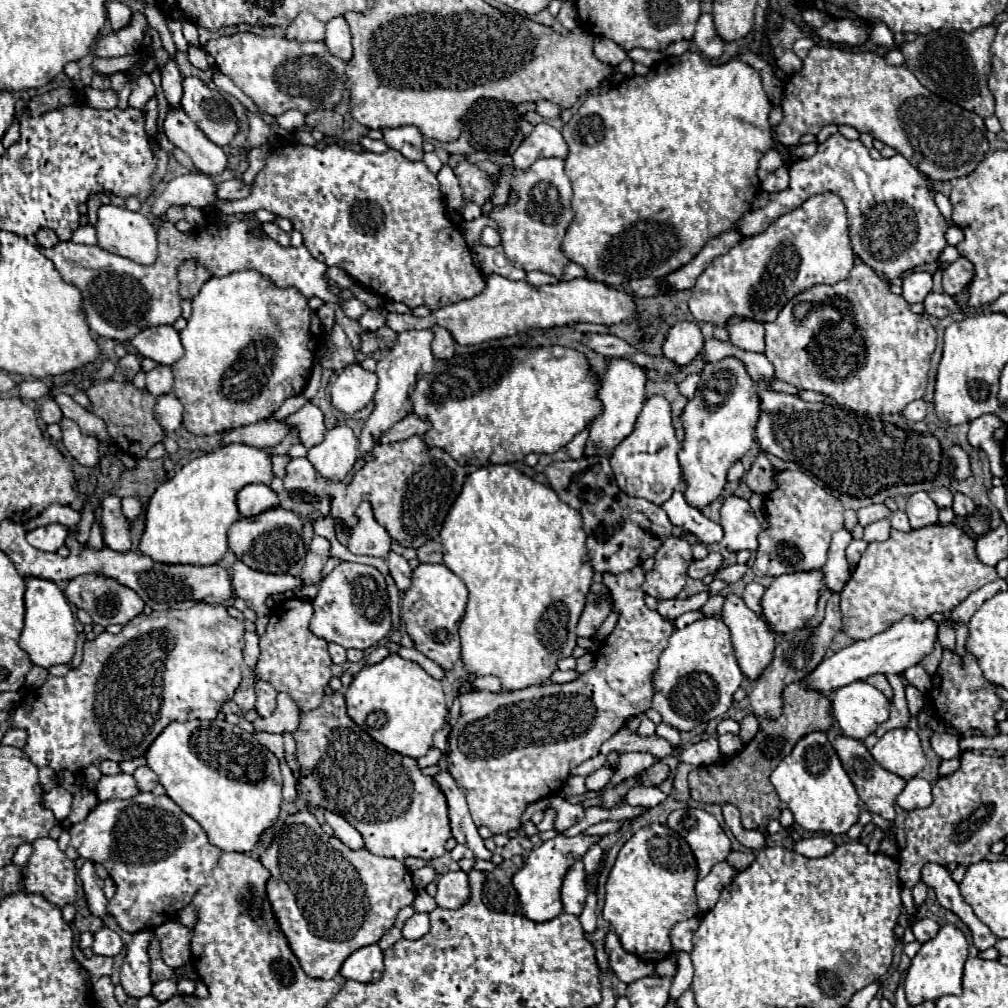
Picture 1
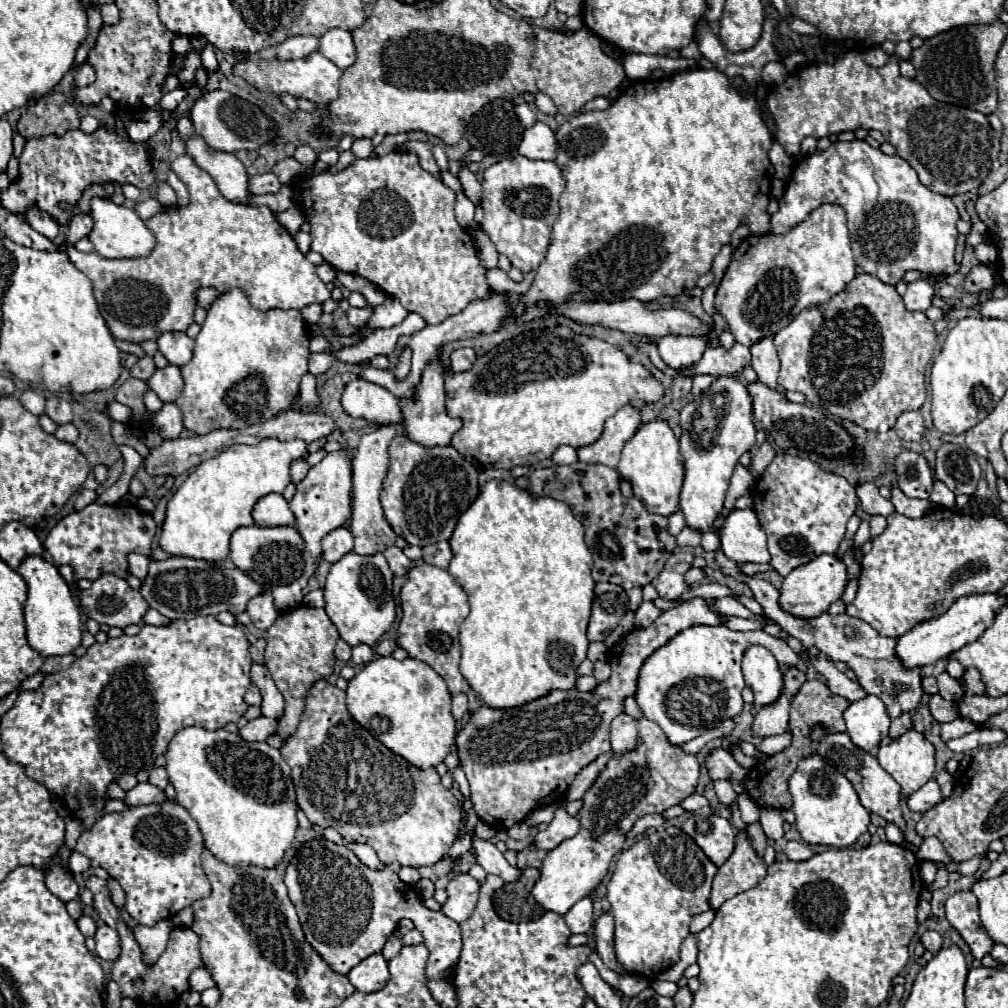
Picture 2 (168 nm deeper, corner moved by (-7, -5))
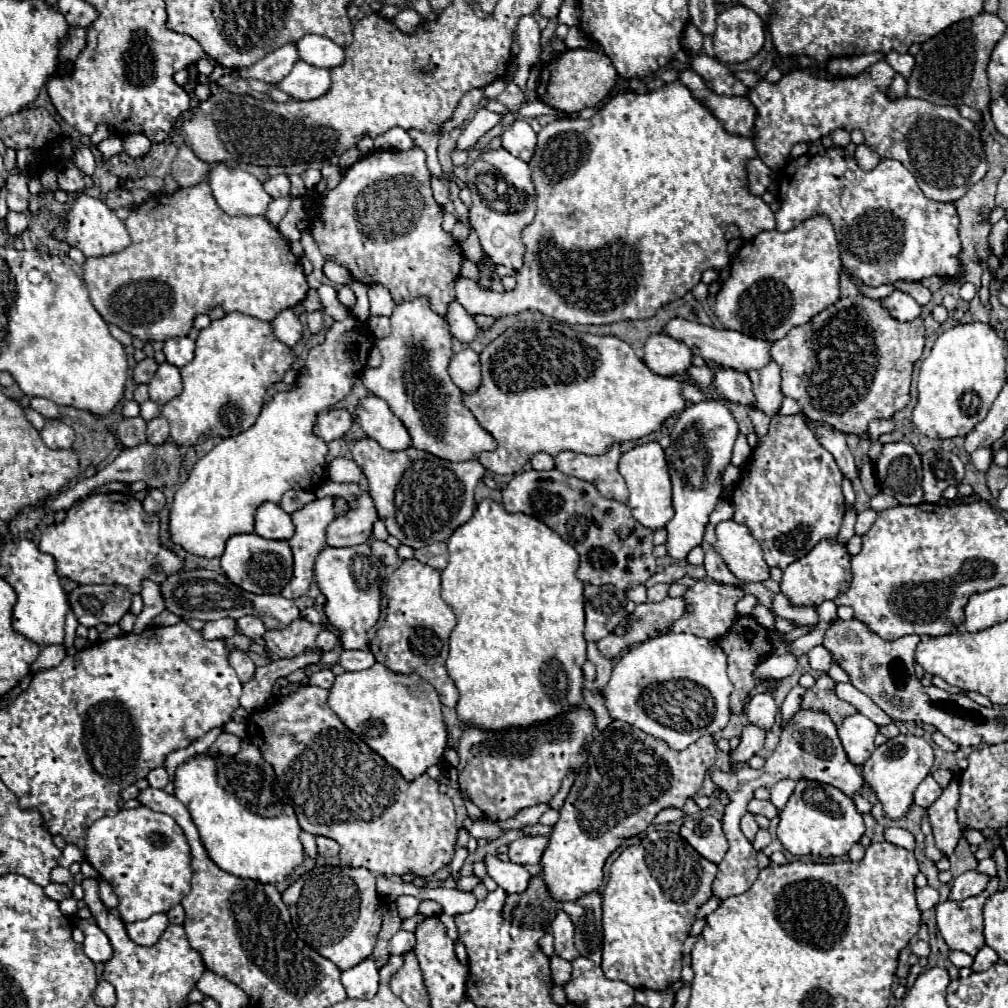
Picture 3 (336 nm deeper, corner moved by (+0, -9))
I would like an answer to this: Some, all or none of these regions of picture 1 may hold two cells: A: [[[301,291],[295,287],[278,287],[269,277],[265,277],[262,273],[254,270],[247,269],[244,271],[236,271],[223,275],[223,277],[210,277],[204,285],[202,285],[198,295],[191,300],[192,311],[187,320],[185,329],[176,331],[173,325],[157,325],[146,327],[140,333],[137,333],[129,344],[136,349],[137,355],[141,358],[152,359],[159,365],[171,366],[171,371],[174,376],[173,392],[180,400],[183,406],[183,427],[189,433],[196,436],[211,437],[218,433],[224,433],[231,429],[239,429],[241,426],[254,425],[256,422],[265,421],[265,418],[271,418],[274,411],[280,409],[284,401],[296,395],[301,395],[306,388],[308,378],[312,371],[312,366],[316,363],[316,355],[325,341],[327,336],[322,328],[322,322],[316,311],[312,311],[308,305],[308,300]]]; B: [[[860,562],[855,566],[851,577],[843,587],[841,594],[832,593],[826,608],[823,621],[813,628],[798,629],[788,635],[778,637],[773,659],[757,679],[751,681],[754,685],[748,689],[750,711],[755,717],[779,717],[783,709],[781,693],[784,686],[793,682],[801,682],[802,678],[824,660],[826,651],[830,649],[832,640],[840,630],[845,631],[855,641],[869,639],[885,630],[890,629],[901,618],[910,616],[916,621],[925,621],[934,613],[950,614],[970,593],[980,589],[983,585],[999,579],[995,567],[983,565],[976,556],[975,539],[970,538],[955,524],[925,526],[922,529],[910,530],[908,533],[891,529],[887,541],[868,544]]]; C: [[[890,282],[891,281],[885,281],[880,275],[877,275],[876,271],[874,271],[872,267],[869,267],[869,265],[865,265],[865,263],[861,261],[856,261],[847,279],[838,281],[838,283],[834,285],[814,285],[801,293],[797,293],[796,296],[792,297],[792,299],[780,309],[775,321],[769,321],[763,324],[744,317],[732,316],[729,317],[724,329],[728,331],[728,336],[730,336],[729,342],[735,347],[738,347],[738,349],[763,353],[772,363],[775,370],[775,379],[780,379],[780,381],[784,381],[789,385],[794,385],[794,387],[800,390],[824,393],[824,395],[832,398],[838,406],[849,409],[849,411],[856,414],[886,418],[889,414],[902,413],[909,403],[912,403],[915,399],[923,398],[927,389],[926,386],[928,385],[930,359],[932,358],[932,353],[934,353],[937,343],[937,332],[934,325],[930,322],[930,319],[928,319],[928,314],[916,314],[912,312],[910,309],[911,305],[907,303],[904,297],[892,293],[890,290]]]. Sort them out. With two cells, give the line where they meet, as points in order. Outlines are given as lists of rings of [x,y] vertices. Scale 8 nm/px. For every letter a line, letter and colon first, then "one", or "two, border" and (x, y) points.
A: two, border (179, 332), (178, 336), (184, 352), (178, 360), (170, 365)
B: two, border (840, 594), (839, 608), (843, 629)
C: two, border (764, 324), (764, 339), (763, 353)

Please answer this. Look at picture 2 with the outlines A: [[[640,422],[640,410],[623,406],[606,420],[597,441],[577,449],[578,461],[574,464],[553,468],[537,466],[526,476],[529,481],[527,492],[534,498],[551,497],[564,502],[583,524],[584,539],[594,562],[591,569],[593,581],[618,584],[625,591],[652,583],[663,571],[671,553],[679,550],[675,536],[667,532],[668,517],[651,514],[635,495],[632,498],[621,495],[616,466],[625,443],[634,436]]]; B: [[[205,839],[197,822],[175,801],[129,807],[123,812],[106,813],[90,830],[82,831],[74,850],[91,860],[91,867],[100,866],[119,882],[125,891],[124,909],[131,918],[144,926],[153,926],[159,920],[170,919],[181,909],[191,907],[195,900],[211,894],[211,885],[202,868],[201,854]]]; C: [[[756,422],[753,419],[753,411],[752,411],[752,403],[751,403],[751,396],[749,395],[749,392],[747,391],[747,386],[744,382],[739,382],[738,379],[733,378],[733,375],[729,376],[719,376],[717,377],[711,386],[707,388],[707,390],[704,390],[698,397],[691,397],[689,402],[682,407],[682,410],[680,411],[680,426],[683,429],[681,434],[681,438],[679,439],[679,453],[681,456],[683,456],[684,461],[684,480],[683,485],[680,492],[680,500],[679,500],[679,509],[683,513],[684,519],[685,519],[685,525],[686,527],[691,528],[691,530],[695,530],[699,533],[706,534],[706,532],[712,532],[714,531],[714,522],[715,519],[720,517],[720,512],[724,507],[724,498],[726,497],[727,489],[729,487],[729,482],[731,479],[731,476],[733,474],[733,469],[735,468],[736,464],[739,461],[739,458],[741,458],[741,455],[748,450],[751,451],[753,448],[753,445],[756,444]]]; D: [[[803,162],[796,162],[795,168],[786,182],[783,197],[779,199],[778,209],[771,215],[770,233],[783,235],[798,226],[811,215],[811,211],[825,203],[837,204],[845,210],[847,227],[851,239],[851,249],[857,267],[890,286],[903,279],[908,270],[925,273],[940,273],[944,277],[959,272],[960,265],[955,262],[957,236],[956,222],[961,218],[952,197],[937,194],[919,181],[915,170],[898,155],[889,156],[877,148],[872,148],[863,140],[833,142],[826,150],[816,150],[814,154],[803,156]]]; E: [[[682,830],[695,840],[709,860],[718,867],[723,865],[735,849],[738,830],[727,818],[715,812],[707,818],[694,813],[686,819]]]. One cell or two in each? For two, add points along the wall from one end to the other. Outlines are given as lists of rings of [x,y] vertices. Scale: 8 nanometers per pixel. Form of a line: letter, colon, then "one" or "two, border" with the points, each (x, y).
A: two, border (578, 461), (603, 463), (615, 469)
B: one
C: one
D: one
E: one

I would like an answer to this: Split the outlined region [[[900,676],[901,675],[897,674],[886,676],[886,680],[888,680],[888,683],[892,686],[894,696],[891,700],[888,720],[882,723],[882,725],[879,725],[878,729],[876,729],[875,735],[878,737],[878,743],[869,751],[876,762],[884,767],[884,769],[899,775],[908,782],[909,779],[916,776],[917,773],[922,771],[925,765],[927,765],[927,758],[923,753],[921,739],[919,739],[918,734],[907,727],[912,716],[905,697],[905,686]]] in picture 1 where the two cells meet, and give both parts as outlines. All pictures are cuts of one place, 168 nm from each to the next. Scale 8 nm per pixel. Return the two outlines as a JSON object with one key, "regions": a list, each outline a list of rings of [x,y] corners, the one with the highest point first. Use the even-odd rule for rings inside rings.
{"regions":[[[[897,674],[886,676],[886,680],[892,686],[894,696],[891,700],[888,720],[876,729],[875,735],[878,738],[883,737],[884,733],[887,733],[890,729],[907,727],[912,718],[905,697],[905,686],[900,676]]],[[[908,727],[890,729],[877,742],[869,750],[872,757],[884,769],[899,775],[906,782],[927,765],[921,739]]]]}

